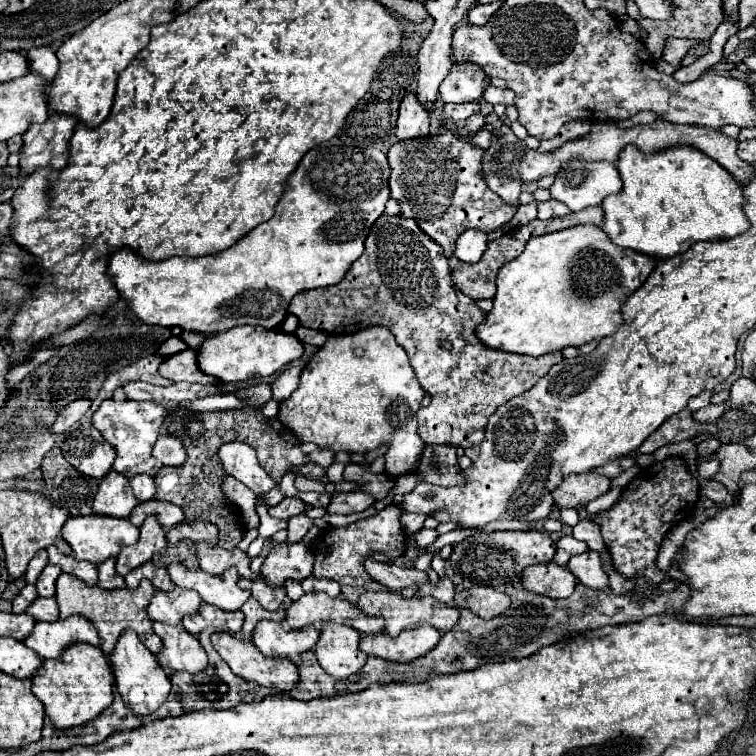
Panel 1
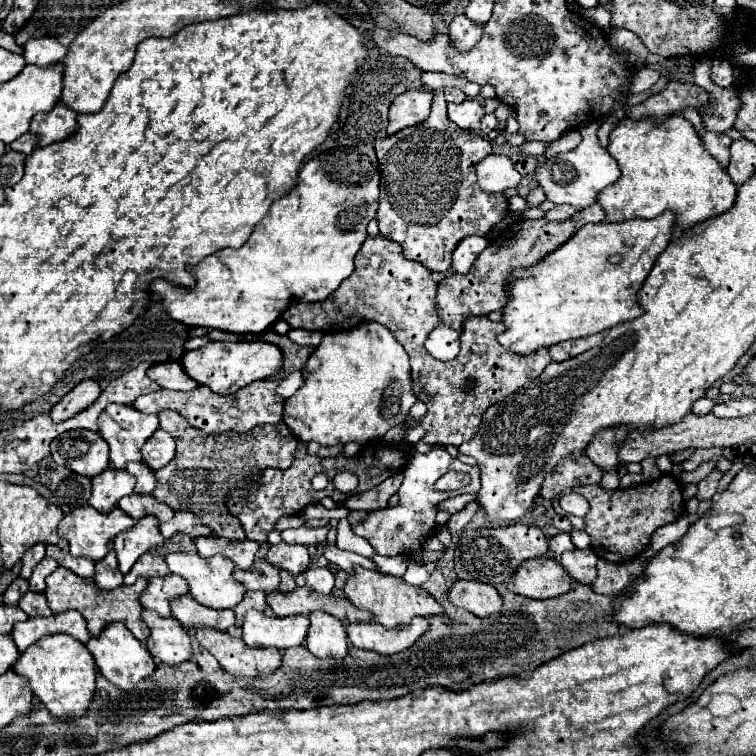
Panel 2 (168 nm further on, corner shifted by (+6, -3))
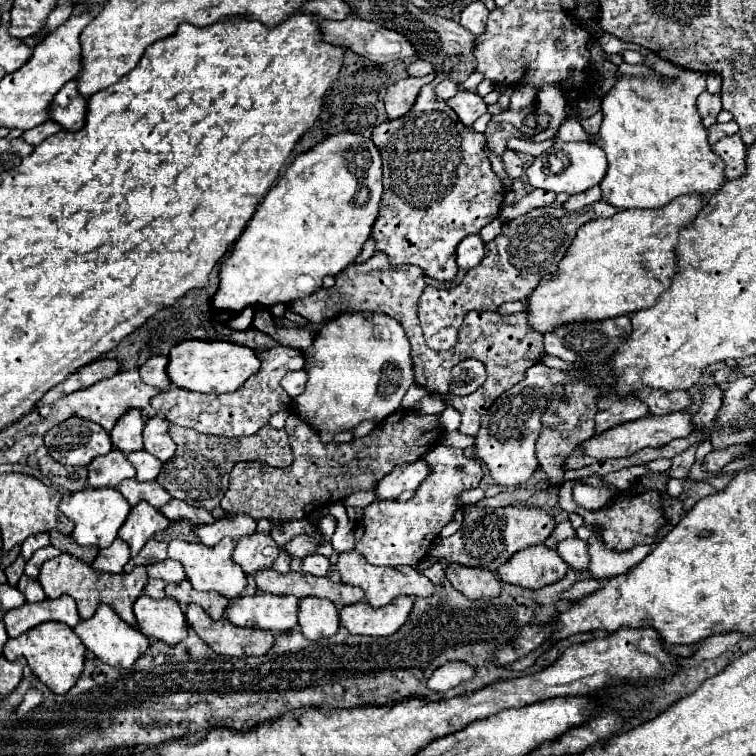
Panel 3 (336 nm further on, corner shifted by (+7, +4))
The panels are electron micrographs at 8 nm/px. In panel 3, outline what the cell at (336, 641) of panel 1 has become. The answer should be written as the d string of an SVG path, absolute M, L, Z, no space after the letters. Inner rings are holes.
M302 598L298 606L300 630L308 640L330 638L338 632L338 608L324 598Z

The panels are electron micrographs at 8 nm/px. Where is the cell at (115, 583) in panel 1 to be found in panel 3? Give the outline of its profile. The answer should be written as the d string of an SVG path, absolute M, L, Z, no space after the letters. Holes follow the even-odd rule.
M116 538L108 548L98 552L96 560L92 562L92 568L110 572L110 574L118 574L118 572L122 572L124 564L128 560L130 560L130 548L126 548L126 542Z

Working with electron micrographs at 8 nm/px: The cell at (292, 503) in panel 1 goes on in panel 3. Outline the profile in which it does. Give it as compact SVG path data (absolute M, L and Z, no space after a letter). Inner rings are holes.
M356 492L356 494L350 494L348 498L342 500L344 506L360 506L360 508L366 508L368 504L372 504L376 500L374 492Z

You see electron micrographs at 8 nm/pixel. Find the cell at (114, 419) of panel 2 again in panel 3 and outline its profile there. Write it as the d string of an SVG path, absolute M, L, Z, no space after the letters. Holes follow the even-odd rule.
M130 408L126 414L122 414L110 432L114 448L124 454L142 450L144 424L146 424L146 418L138 408Z

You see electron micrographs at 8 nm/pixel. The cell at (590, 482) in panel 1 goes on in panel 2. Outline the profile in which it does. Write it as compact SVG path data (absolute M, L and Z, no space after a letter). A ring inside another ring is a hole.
M585 453L571 455L571 459L561 459L555 471L545 477L539 495L543 499L553 499L567 489L599 483L601 477L603 477L603 471L599 471L599 467L595 467L595 463L591 463L591 459L587 459Z

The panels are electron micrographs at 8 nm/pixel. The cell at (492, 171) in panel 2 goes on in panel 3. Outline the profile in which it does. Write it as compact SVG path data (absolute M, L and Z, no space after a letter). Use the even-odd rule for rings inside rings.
M490 122L486 128L486 138L488 138L488 146L490 152L496 156L502 156L506 150L506 138L510 136L518 136L520 138L520 130L516 130L512 124L494 124Z

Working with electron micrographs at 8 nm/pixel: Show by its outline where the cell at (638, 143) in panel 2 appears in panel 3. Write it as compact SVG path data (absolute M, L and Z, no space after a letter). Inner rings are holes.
M682 70L680 76L672 78L670 84L662 84L658 78L634 78L622 76L616 86L604 96L602 112L604 120L600 126L600 144L608 156L608 172L600 182L602 200L616 206L618 210L628 208L662 208L670 200L682 194L698 194L710 198L716 194L726 176L724 160L718 160L706 138L696 98L706 90L706 74L694 70Z

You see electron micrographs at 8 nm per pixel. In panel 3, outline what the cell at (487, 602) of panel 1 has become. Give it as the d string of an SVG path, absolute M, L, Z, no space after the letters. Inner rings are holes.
M450 564L446 570L446 576L452 582L452 586L458 592L462 592L468 600L482 600L482 598L500 596L500 582L496 580L496 576L492 572Z

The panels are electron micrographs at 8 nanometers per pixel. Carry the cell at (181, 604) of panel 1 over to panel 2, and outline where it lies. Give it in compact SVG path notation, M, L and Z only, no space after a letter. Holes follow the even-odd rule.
M171 573L167 577L155 577L155 579L149 581L149 587L141 593L141 605L145 609L157 611L163 617L169 617L171 615L169 601L173 597L185 595L187 591L189 591L187 581L183 577L179 577L179 575Z

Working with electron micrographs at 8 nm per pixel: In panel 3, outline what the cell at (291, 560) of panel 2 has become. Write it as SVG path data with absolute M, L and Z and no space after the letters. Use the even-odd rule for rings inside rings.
M302 534L302 536L292 538L288 544L284 544L284 550L286 550L292 558L300 558L300 560L302 560L306 554L314 554L314 552L316 552L316 544Z

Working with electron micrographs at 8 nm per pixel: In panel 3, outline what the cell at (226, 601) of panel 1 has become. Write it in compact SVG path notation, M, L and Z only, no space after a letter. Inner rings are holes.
M230 538L218 542L216 546L208 548L204 544L190 544L190 542L182 542L182 540L172 540L168 544L168 558L182 562L184 572L190 580L190 584L196 590L206 590L206 592L218 592L228 600L234 600L242 594L242 590L246 588L246 574L242 572L242 568L238 568L238 564L232 562L232 552L234 552L234 542Z

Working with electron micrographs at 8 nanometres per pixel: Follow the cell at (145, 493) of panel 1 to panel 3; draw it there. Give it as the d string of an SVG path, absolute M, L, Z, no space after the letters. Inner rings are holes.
M138 450L134 454L128 454L128 460L136 468L136 480L138 482L156 480L156 476L158 476L158 472L162 468L162 462L156 456L152 456L150 452L146 452L146 450Z

